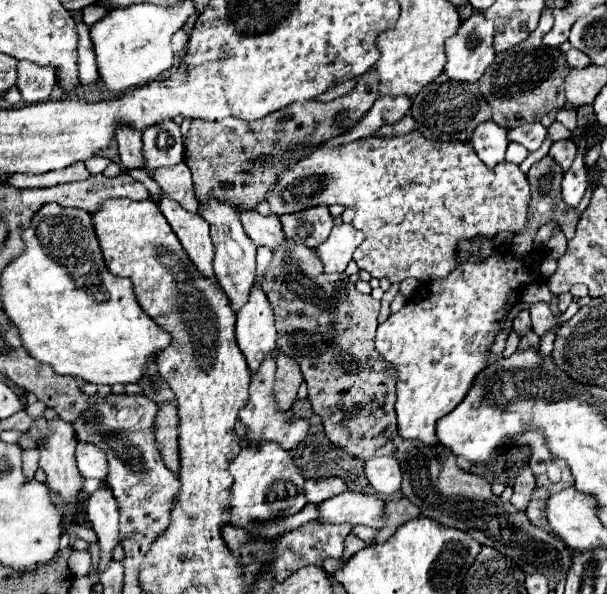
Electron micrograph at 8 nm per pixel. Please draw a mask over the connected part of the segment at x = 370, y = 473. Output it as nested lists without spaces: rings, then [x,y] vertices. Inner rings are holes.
[[[377,456],[365,462],[365,476],[377,494],[393,494],[401,488],[399,462],[391,456]]]

